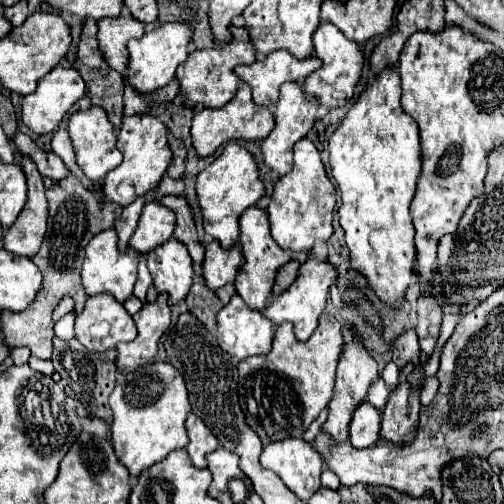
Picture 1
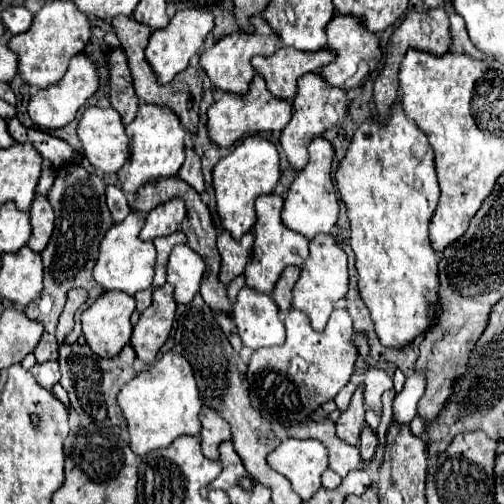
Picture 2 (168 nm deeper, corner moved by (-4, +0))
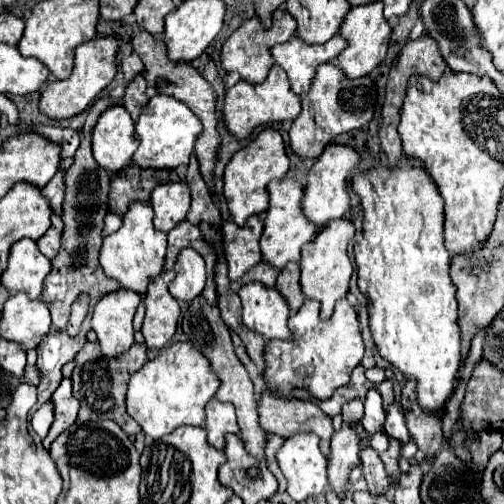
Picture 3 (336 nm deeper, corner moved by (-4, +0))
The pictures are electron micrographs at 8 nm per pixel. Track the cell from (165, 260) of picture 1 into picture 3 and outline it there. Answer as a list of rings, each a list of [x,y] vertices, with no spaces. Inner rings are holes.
[[[182,249],[176,259],[176,277],[170,283],[170,293],[178,301],[192,301],[196,295],[202,293],[204,281],[206,281],[206,269],[204,259],[194,249]]]

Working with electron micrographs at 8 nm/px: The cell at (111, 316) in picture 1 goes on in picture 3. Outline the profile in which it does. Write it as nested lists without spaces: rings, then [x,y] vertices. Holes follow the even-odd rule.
[[[118,289],[114,293],[104,295],[92,315],[92,329],[98,335],[102,353],[106,357],[126,353],[134,343],[132,319],[136,307],[140,305],[142,295],[128,289]]]

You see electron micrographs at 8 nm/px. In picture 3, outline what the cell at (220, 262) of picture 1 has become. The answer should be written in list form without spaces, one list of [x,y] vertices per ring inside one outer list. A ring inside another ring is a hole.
[[[252,215],[244,227],[228,221],[222,225],[224,231],[224,255],[230,267],[230,281],[236,283],[242,279],[254,265],[262,261],[260,253],[260,235],[264,223],[260,215]]]

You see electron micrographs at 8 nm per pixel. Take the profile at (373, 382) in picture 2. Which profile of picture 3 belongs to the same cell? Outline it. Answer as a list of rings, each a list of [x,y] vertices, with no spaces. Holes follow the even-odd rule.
[[[389,437],[389,447],[386,451],[380,454],[380,458],[384,463],[386,472],[392,479],[394,484],[399,482],[402,474],[399,468],[399,457],[403,444],[397,439]]]

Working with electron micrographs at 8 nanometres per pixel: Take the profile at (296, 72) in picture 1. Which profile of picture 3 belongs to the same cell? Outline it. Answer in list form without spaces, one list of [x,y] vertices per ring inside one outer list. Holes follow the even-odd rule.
[[[334,35],[334,39],[322,45],[308,45],[302,39],[294,37],[282,45],[276,45],[272,55],[274,61],[288,73],[292,91],[304,97],[312,87],[316,67],[334,61],[338,53],[346,49],[346,45],[348,43],[342,35]]]

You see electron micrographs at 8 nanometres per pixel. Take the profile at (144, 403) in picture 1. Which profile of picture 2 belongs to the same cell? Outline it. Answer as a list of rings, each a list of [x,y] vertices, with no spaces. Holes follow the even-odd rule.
[[[174,351],[164,353],[160,361],[150,365],[150,369],[128,381],[118,393],[118,405],[128,423],[130,449],[140,457],[148,455],[150,451],[170,447],[170,443],[182,435],[198,435],[200,431],[198,413],[202,403],[196,379],[190,363],[186,363],[186,359]]]

